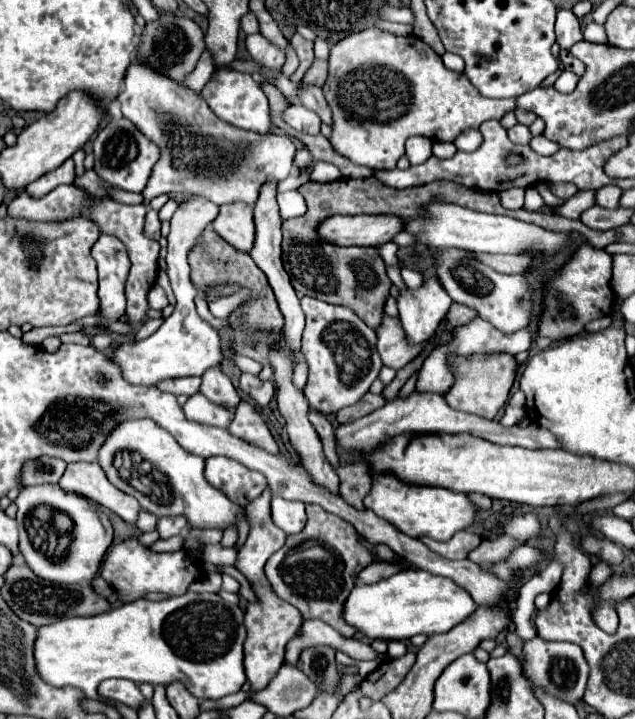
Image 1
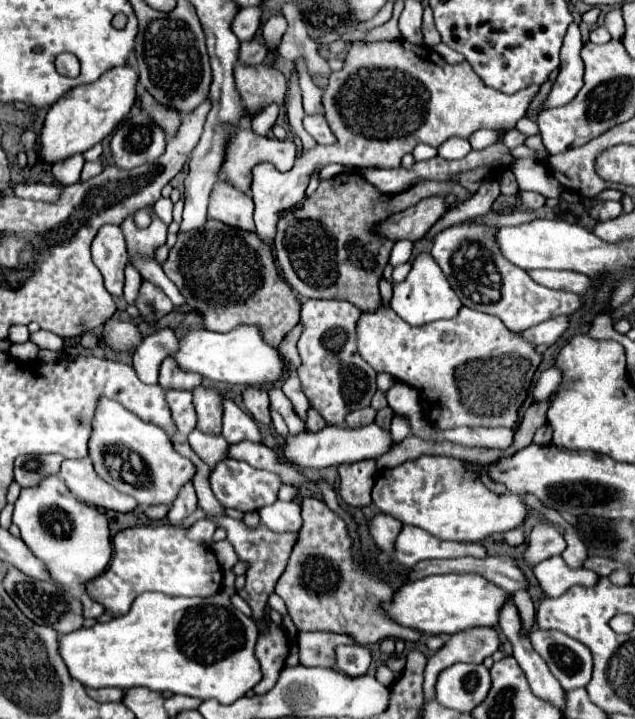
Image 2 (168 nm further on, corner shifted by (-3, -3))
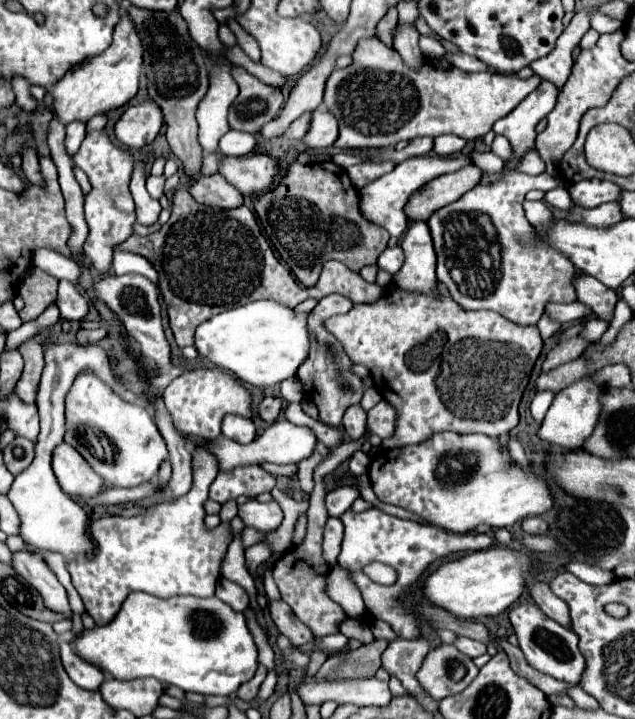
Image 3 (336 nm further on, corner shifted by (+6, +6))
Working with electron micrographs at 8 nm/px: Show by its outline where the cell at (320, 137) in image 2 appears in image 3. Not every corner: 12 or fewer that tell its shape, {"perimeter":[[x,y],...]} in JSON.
{"perimeter":[[316,109],[304,137],[308,151],[334,145],[338,121],[332,113]]}

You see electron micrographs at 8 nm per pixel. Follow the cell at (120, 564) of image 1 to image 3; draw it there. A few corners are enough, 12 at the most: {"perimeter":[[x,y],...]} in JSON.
{"perimeter":[[216,459],[134,517],[90,523],[66,561],[88,615],[110,623],[132,591],[212,597],[232,541],[208,529]]}

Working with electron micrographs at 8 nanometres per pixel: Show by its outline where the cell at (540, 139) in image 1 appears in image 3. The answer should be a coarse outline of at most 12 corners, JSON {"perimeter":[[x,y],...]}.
{"perimeter":[[410,157],[370,181],[360,211],[394,237],[408,227],[404,207],[428,181],[472,163]]}

